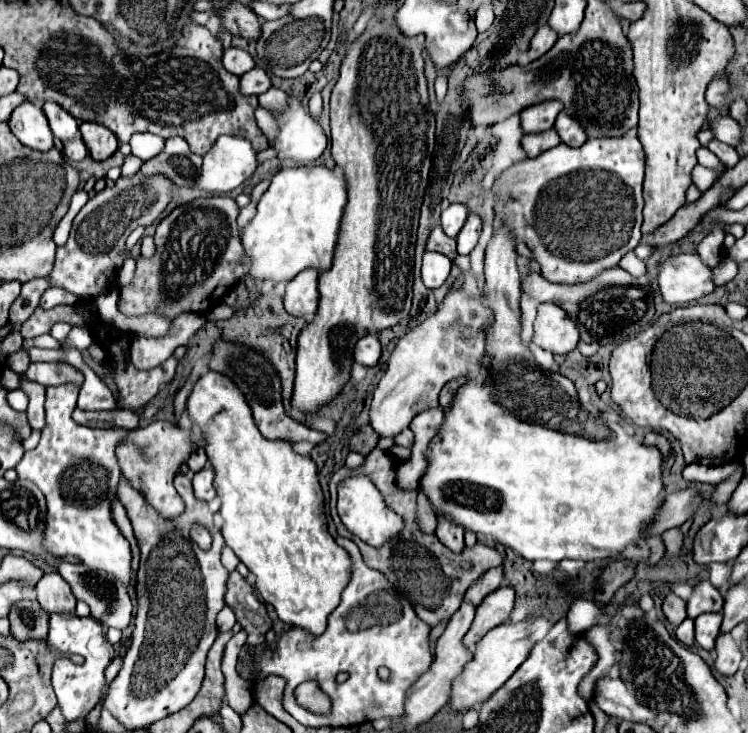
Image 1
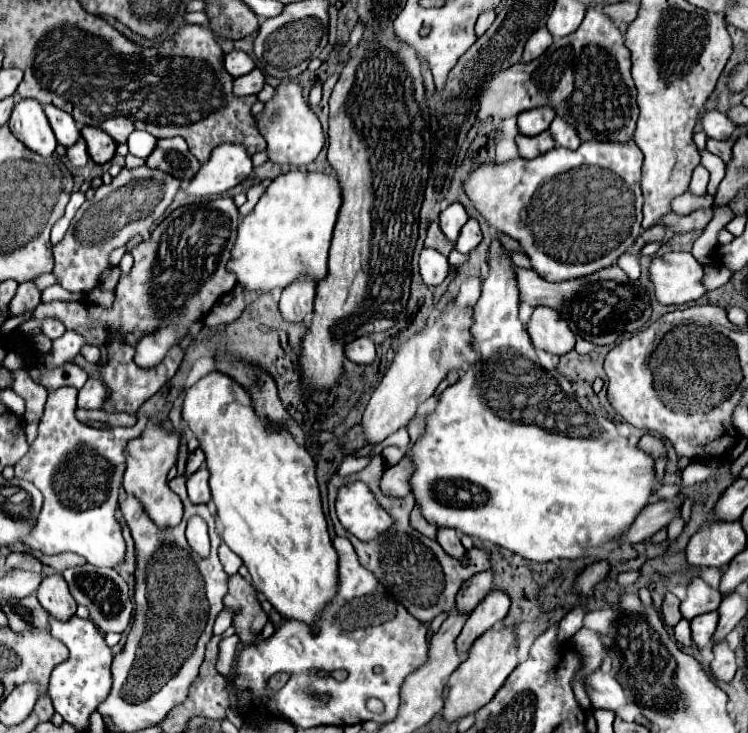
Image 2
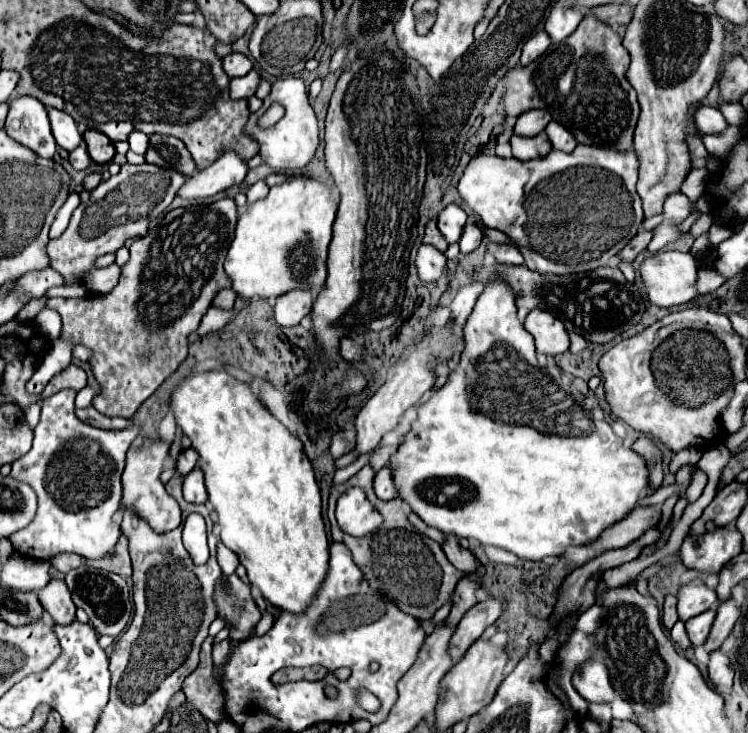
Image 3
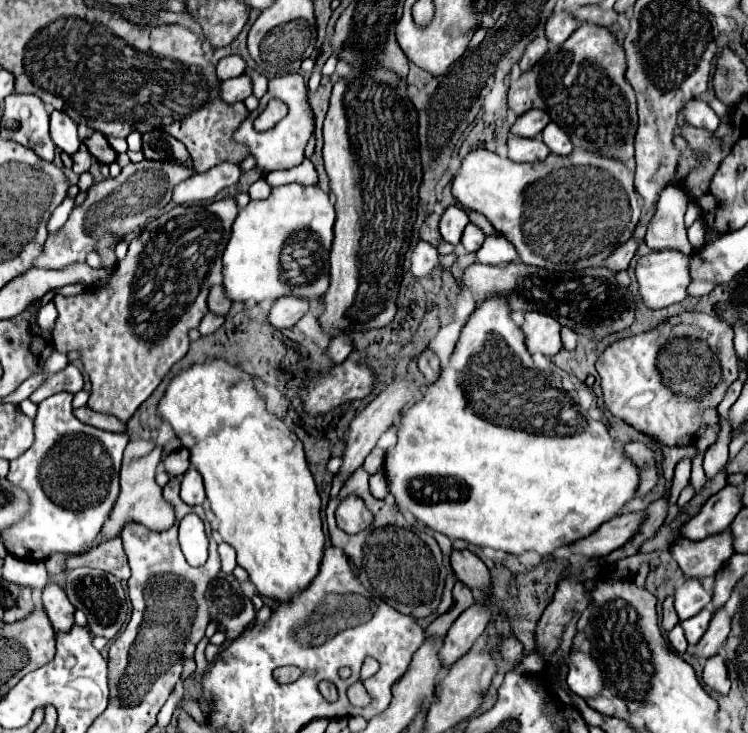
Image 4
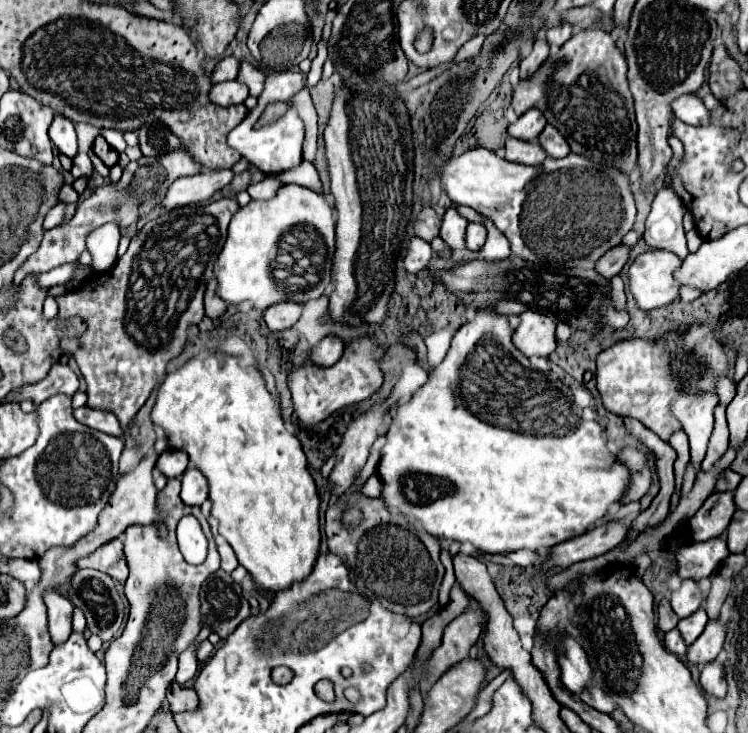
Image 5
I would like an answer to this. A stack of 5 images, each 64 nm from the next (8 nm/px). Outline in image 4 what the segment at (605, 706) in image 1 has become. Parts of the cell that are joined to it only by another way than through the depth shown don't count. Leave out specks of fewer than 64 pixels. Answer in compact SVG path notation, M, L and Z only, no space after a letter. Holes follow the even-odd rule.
M572 648L572 652L570 652L566 684L574 694L578 694L582 698L598 696L598 694L602 694L602 688L604 688L598 664L578 648Z

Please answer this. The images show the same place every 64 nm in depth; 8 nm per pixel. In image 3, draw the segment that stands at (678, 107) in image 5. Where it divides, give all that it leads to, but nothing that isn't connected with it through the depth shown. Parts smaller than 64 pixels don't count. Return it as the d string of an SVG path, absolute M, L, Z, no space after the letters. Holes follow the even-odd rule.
M698 106L694 110L692 118L694 118L696 128L702 134L716 134L716 132L722 132L728 126L724 116L718 112L718 108L712 108L712 106Z

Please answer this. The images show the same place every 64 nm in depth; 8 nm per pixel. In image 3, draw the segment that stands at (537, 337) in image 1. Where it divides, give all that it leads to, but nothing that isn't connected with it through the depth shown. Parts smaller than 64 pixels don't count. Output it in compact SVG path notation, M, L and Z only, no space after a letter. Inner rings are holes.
M532 310L526 316L524 328L534 336L536 352L556 356L556 354L566 352L570 346L564 324L558 318L554 318L550 312Z

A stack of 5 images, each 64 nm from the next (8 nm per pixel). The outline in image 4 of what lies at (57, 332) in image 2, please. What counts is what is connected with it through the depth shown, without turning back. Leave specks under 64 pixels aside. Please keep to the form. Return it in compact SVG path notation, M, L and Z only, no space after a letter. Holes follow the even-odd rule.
M48 302L48 304L44 304L44 306L40 308L40 312L38 312L36 318L38 318L38 324L40 324L44 330L54 330L56 316L58 316L56 306L54 306L52 302Z

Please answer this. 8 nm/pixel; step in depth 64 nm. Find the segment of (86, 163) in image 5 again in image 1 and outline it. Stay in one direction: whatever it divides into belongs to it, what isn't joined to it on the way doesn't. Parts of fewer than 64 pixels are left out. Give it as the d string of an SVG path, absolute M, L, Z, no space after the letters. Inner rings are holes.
M76 136L74 140L70 140L68 144L64 144L64 156L70 160L70 162L80 162L88 156L88 148L86 144L82 142L80 136Z

